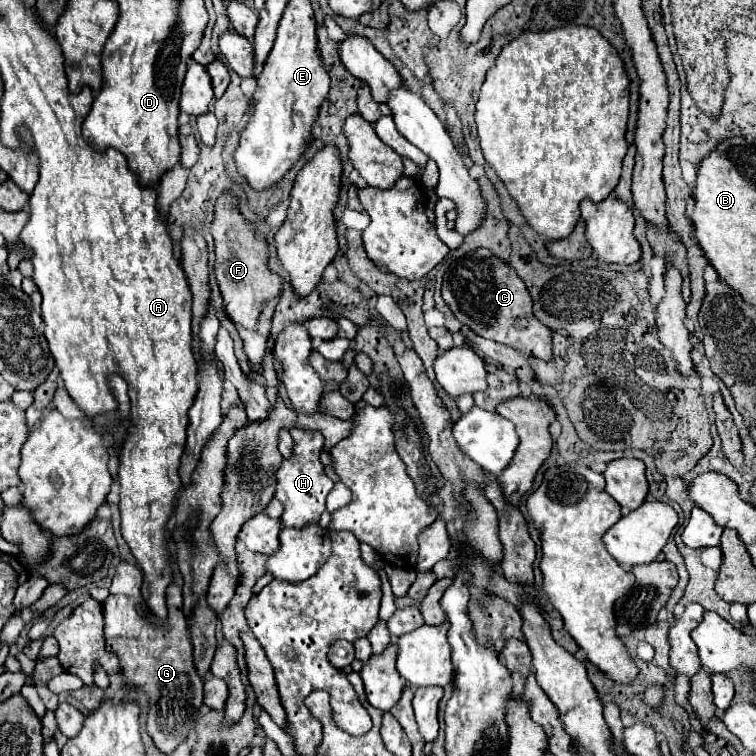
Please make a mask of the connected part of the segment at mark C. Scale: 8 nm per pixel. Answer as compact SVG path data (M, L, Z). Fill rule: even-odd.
M478 248L472 254L456 260L444 274L442 298L454 316L478 336L522 350L534 358L552 360L552 334L544 324L534 320L530 312L532 300L524 282L504 260L496 258L490 250Z

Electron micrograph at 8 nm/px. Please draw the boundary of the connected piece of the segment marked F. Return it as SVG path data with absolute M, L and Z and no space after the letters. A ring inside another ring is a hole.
M222 194L216 202L216 214L212 222L212 236L216 244L216 264L214 274L224 298L224 310L236 324L240 338L244 340L244 352L252 364L260 364L266 348L268 336L268 320L270 316L262 318L266 306L274 306L280 296L282 278L270 274L266 268L266 240L256 236L252 226L240 216L236 210L236 200L230 194Z

